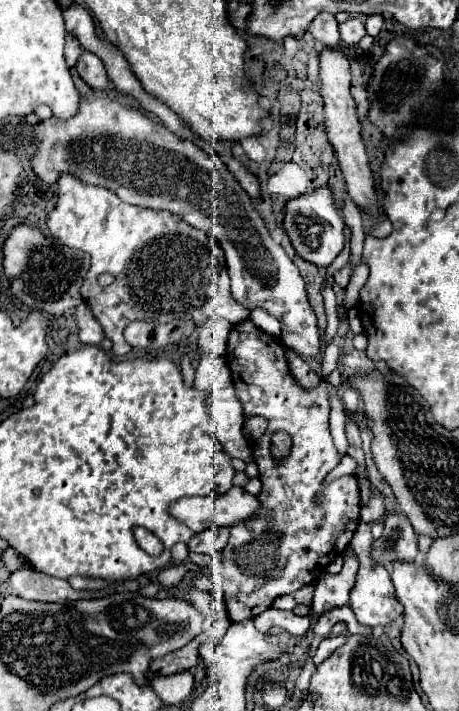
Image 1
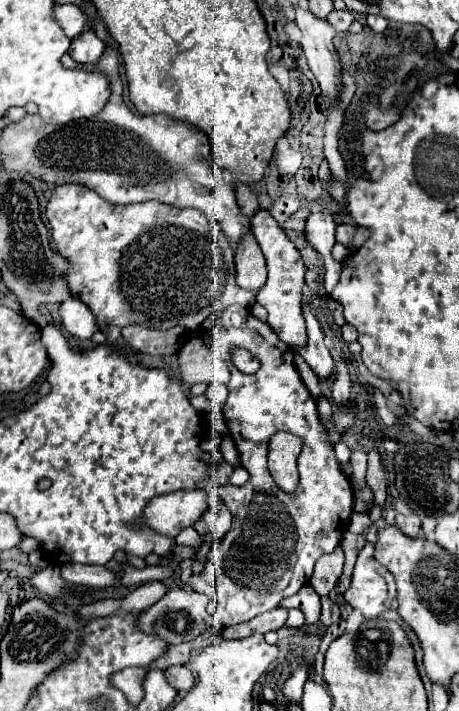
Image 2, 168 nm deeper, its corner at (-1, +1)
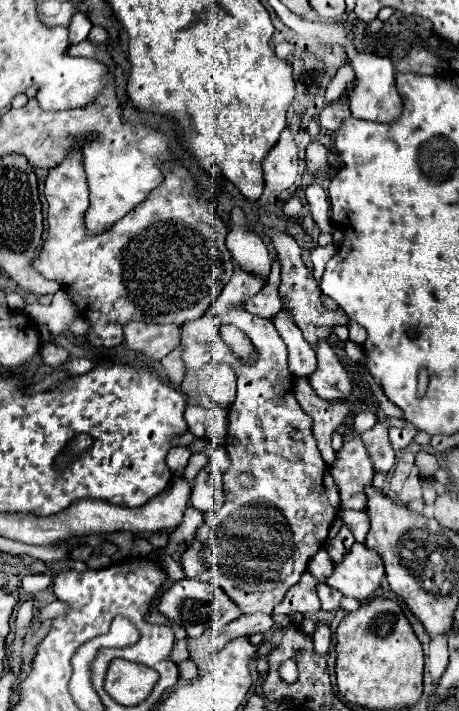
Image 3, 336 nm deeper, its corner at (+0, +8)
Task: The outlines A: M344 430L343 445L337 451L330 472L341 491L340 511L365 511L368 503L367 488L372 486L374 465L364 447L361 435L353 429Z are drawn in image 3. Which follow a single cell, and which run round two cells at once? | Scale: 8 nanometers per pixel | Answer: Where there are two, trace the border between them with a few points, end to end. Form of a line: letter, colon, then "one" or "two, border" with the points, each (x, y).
A: one

